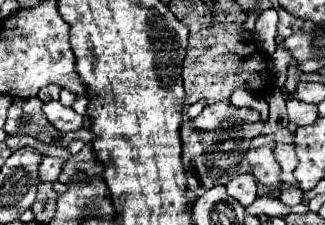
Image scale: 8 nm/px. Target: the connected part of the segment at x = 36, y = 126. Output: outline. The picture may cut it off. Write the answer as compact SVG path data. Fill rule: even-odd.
M32 98L32 100L24 102L22 126L20 126L18 134L30 134L30 136L38 138L40 142L66 148L68 142L72 142L76 138L76 134L60 134L58 130L54 130L54 126L50 126L50 122L46 122L46 118L42 118L40 108L42 108L42 102L38 98Z

